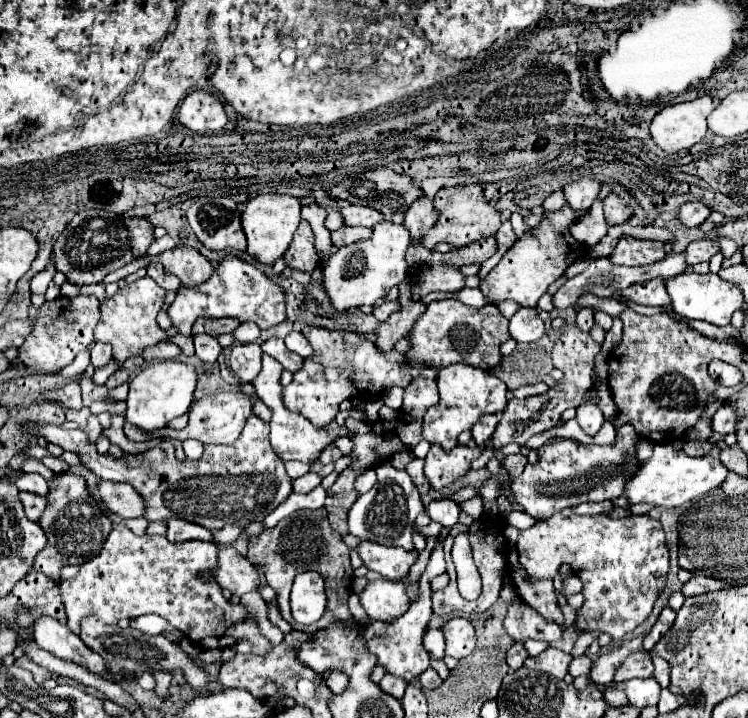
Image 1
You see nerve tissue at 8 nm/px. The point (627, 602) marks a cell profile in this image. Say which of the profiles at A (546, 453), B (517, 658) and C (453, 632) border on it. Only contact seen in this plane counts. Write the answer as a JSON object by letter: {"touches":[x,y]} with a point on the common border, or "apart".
{"A":{"touches":[549,516]},"B":"apart","C":"apart"}

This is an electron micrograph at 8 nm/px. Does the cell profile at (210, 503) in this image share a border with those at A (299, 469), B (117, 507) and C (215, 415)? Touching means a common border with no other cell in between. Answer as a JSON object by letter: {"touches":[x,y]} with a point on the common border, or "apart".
{"A":{"touches":[287,472]},"B":{"touches":[133,487]},"C":{"touches":[234,439]}}

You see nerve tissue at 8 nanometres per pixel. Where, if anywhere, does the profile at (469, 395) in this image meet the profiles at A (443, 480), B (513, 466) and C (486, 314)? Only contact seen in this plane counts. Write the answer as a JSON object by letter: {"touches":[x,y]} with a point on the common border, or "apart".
{"A":{"touches":[443,446]},"B":"apart","C":{"touches":[465,364]}}

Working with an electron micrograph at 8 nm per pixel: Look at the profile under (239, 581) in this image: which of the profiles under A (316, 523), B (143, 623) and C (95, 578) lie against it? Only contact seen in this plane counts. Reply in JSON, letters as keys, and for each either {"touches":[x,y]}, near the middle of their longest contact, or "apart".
{"A":{"touches":[250,561]},"B":"apart","C":{"touches":[216,561]}}

